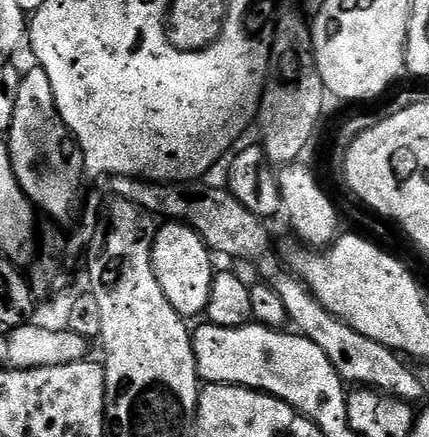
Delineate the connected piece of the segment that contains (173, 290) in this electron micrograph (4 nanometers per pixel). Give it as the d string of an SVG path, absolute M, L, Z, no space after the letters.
M164 222L159 225L152 247L152 265L170 306L174 306L178 315L191 318L203 317L207 313L212 284L217 274L217 269L212 268L212 259L213 253L193 228L179 222Z

